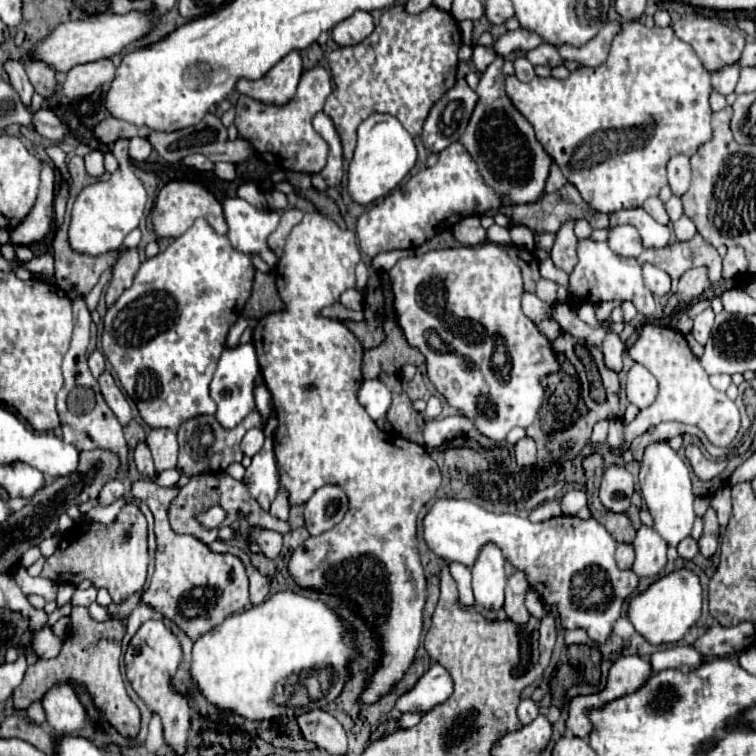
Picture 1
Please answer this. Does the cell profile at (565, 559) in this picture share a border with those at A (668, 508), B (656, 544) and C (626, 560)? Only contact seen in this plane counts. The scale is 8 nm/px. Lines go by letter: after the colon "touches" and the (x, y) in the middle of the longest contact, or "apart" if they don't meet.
A: apart
B: touches (635, 573)
C: touches (616, 561)

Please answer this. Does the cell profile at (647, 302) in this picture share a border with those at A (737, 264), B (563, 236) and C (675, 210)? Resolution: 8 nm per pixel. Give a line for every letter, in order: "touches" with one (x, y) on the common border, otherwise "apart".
A: apart
B: touches (577, 257)
C: apart

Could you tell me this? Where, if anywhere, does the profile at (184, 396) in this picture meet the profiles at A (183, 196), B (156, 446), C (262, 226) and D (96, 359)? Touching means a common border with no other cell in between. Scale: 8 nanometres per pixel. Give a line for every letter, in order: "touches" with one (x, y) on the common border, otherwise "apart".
A: touches (206, 222)
B: touches (164, 428)
C: touches (235, 248)
D: touches (103, 356)

